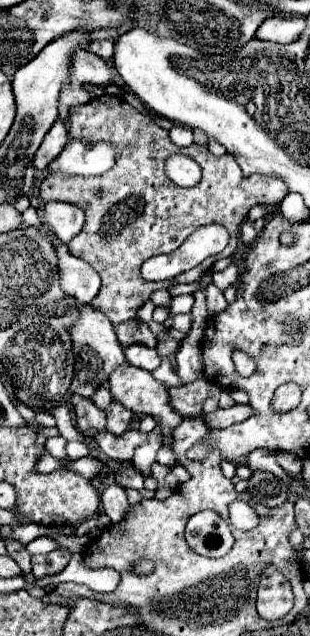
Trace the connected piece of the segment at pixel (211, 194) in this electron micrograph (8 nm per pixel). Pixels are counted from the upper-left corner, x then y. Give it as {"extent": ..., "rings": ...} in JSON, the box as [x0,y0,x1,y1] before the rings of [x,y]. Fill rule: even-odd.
{"extent":[40,95,288,325],"rings":[[[102,95],[86,105],[76,105],[70,109],[70,115],[72,113],[102,113],[102,129],[106,129],[110,135],[108,141],[112,141],[118,151],[116,165],[102,177],[80,177],[52,171],[40,185],[40,197],[46,201],[48,193],[50,199],[68,201],[84,209],[86,223],[82,231],[68,243],[68,249],[78,259],[90,263],[102,277],[100,293],[90,305],[102,311],[114,325],[138,319],[140,307],[150,301],[150,295],[156,289],[170,287],[174,283],[198,281],[206,271],[212,269],[214,261],[230,257],[236,251],[240,243],[240,225],[246,219],[250,207],[276,205],[288,195],[284,181],[266,175],[244,177],[232,153],[216,157],[206,145],[190,145],[178,151],[190,155],[202,167],[202,179],[198,185],[178,187],[164,173],[164,161],[176,153],[178,147],[170,141],[168,131],[158,127],[150,117],[138,113],[126,101],[120,101],[112,95]],[[210,223],[218,223],[230,233],[230,243],[222,253],[208,257],[198,267],[168,281],[150,283],[140,277],[140,265],[146,259],[152,255],[176,251],[190,233]]]}

